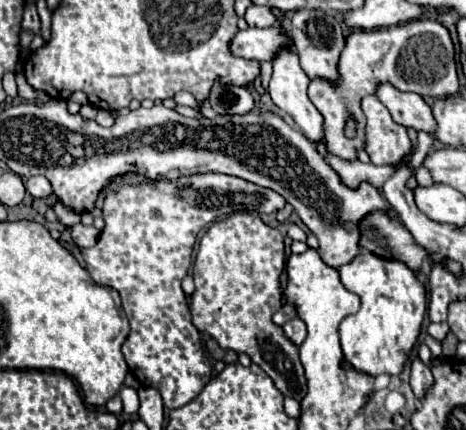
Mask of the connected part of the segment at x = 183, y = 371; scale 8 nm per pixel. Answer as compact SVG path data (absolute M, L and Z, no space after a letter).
M213 172L177 182L123 186L105 198L105 230L93 248L81 252L91 278L119 292L131 324L131 334L123 342L123 356L139 382L161 392L165 408L193 402L211 378L211 362L203 352L199 330L191 322L189 304L181 290L197 232L233 212L271 214L283 210L285 204L285 198L269 188Z

